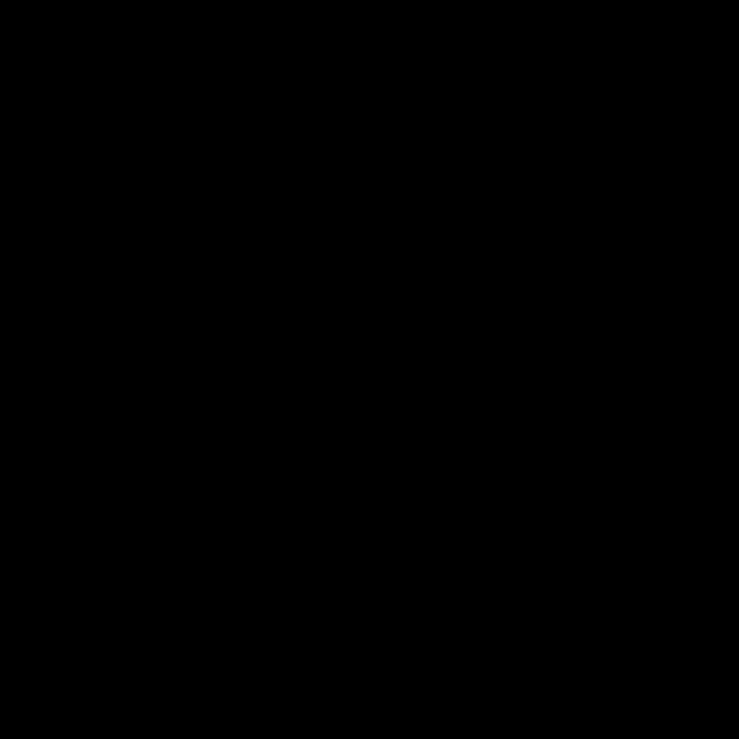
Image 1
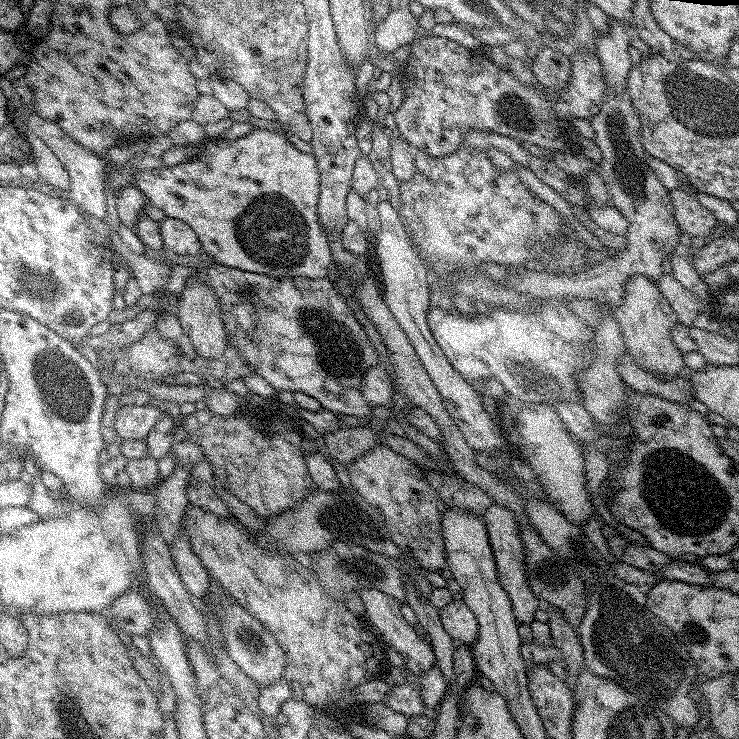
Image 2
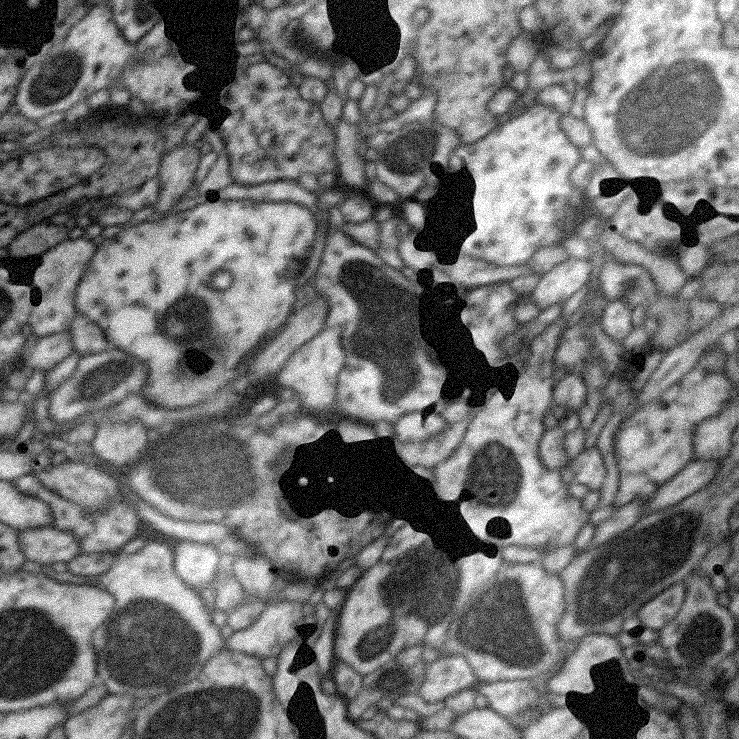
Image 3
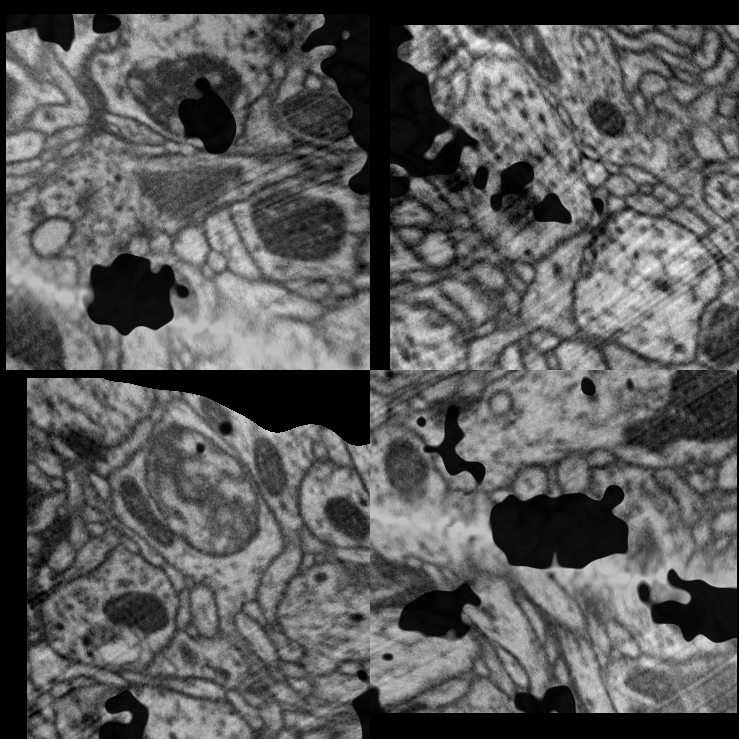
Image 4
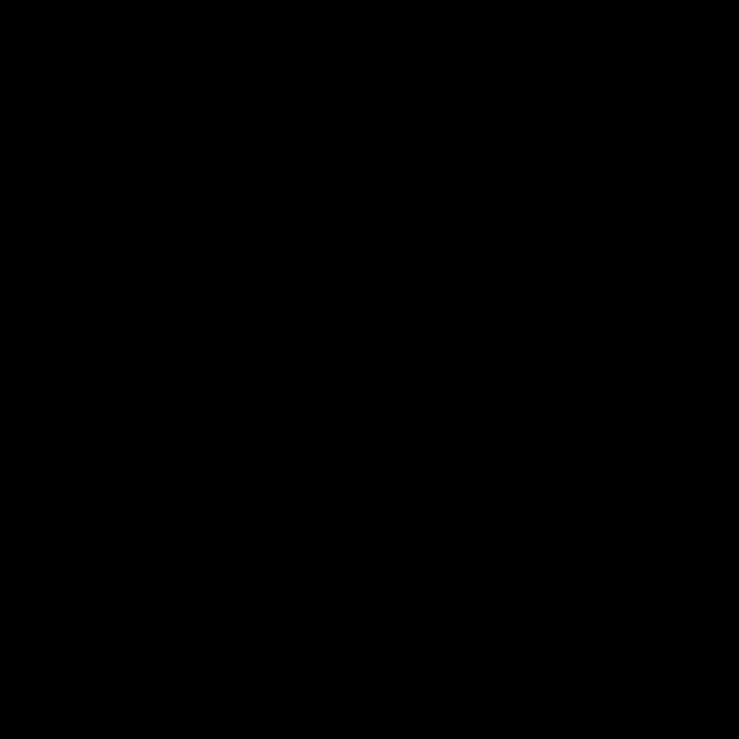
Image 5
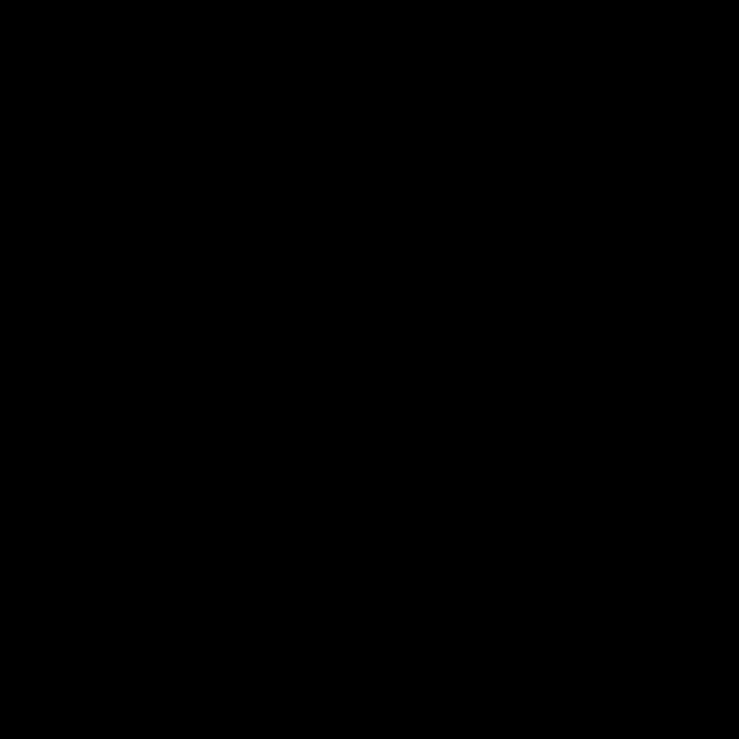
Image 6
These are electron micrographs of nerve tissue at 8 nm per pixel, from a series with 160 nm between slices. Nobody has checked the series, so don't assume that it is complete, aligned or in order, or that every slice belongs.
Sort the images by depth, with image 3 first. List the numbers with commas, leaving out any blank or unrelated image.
3, 4, 2

